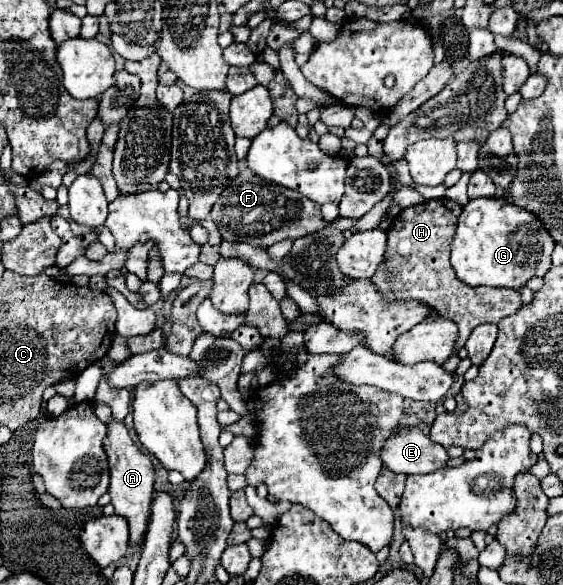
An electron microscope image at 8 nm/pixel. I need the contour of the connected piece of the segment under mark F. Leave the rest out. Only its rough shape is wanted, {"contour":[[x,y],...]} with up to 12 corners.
{"contour":[[247,167],[211,209],[221,237],[271,247],[333,221]]}

